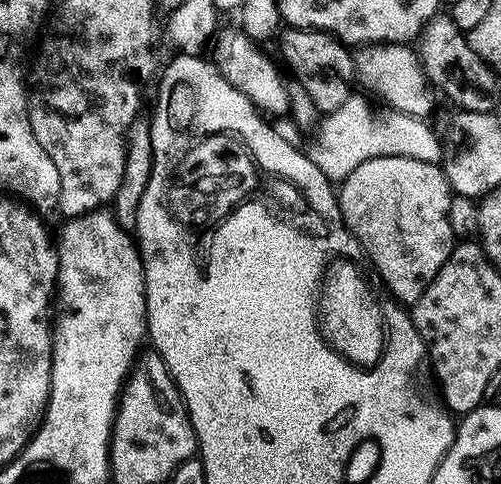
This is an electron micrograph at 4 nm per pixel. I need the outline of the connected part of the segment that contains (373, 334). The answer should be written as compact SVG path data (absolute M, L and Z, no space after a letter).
M333 266L326 275L323 287L324 293L320 295L320 324L321 332L329 346L335 348L345 360L361 369L371 369L380 363L387 346L386 317L383 308L379 307L371 289L363 277L352 267L340 269Z

